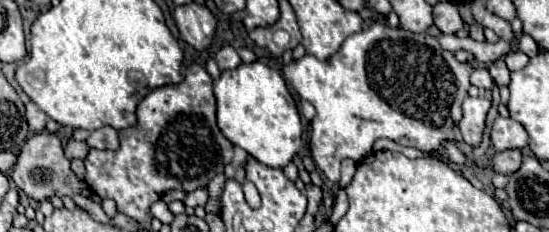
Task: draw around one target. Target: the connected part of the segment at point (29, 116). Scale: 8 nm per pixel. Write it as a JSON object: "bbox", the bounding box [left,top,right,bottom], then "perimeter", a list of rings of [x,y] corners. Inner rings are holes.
{"bbox":[26,101,48,133],"perimeter":[[[32,101],[26,103],[26,121],[28,121],[28,125],[30,125],[30,129],[32,129],[34,133],[42,133],[42,131],[44,131],[46,119],[48,119],[46,113],[44,113],[38,105],[34,105]]]}

